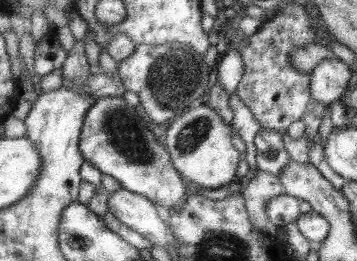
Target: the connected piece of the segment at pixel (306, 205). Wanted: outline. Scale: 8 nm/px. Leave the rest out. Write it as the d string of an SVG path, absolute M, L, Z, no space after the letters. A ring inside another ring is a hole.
M287 194L267 202L267 205L269 205L267 217L279 228L284 228L285 225L292 222L297 223L303 214L313 211L312 205L303 198Z

